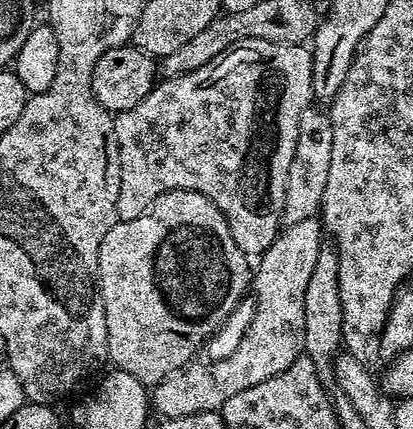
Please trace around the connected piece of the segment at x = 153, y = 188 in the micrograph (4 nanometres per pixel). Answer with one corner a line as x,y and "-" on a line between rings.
268,41
236,45
215,61
205,63
205,67
189,71
189,75
160,80
137,107
115,117
121,159
119,220
137,219
163,193
174,189
197,191
223,212
233,243
248,258
258,258
281,232
285,183
289,183
289,167
299,142
297,127
301,127
301,111
312,104
314,91
311,49
306,44
282,45

